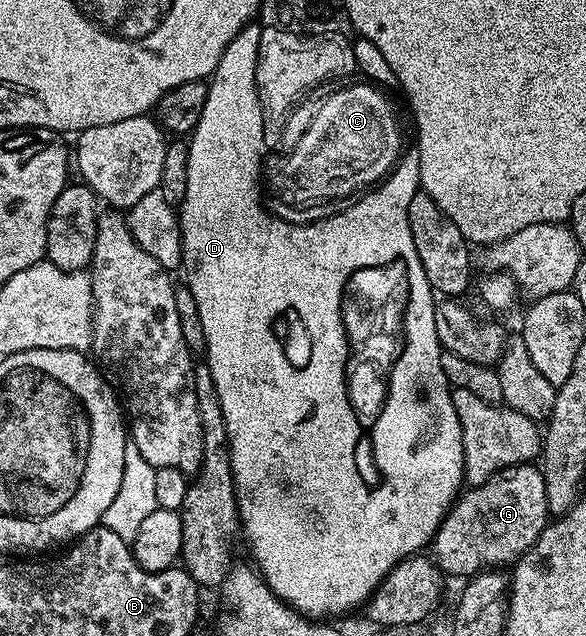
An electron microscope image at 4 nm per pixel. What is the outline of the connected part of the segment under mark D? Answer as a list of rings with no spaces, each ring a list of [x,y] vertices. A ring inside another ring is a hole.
[[[248,24],[230,41],[228,48],[224,48],[218,66],[208,82],[208,100],[204,100],[204,112],[194,133],[188,138],[188,188],[180,203],[181,269],[186,270],[184,284],[190,289],[192,296],[196,296],[196,308],[200,308],[200,324],[204,324],[204,362],[212,372],[216,396],[220,396],[220,408],[228,432],[230,467],[234,473],[240,530],[243,535],[246,533],[246,542],[254,557],[253,565],[262,575],[266,587],[291,610],[311,620],[334,620],[330,618],[369,603],[370,595],[378,589],[381,582],[386,581],[386,577],[398,563],[425,551],[422,549],[425,546],[427,549],[433,543],[438,526],[446,519],[446,513],[463,489],[466,457],[462,451],[462,429],[456,416],[452,387],[444,376],[442,367],[443,348],[436,336],[436,295],[430,289],[428,276],[424,276],[420,256],[416,256],[416,244],[412,244],[412,228],[408,228],[408,204],[412,204],[412,196],[420,192],[420,156],[417,149],[407,149],[394,163],[393,170],[357,202],[352,203],[349,210],[341,210],[338,214],[321,218],[309,226],[294,226],[291,222],[275,218],[269,210],[260,208],[260,171],[264,165],[264,156],[260,152],[262,133],[258,127],[258,102],[254,102],[252,81],[254,50],[259,32],[257,24]],[[343,292],[348,292],[354,302],[362,302],[362,298],[374,298],[378,310],[382,310],[382,316],[378,318],[380,325],[374,326],[374,330],[382,330],[382,338],[386,338],[386,342],[390,342],[390,338],[398,338],[398,334],[406,334],[406,350],[402,350],[402,346],[382,346],[382,374],[378,374],[378,370],[370,370],[370,374],[366,374],[366,370],[358,366],[358,382],[354,382],[354,386],[350,386],[350,382],[342,378],[342,370],[346,370],[346,333],[330,334],[330,306],[341,307]]]

